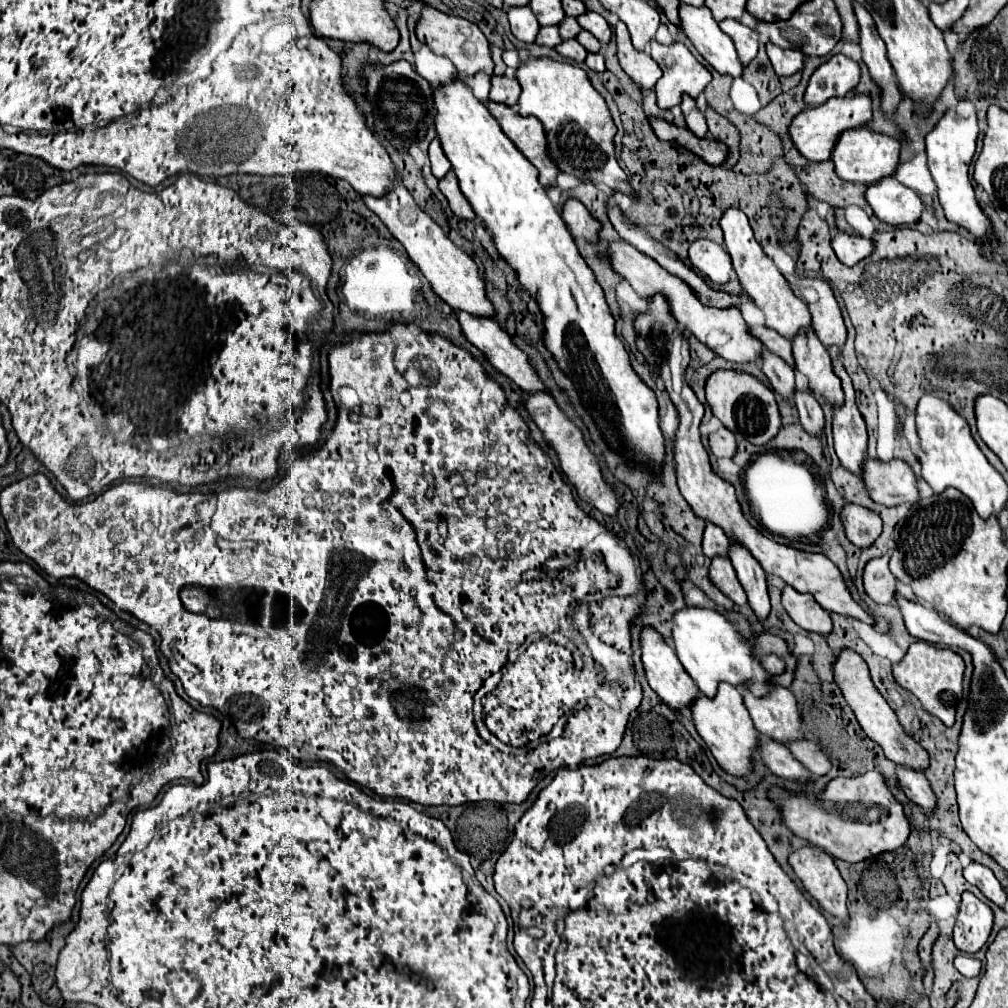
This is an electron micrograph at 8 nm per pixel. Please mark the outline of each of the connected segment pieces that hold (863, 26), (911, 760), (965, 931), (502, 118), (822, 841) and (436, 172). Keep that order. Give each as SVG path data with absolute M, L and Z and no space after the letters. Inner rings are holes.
M853 2L853 12L855 12L857 24L859 24L859 46L863 50L863 62L867 64L871 78L883 88L881 108L887 114L893 114L901 96L899 96L899 90L897 90L897 84L895 84L893 68L887 60L885 44L875 30L875 24L873 24L873 18L871 18L869 10L865 10L859 2Z
M843 650L839 654L833 670L835 670L835 682L839 684L839 688L841 688L843 696L845 696L845 700L847 700L847 704L853 708L853 712L855 712L861 728L863 728L863 732L883 748L885 756L891 762L901 764L901 766L911 768L911 770L917 770L917 772L925 772L929 768L929 756L927 756L925 748L919 742L915 742L901 728L901 724L899 724L899 720L895 716L895 710L887 704L887 700L875 688L865 660L857 652L853 652L853 650Z
M963 892L953 940L961 952L975 954L981 950L993 928L993 912L975 894Z
M487 102L487 108L495 116L507 138L517 146L517 150L539 170L539 182L545 188L555 186L559 168L549 156L543 124L539 124L539 120L531 116L519 116L513 108L507 108L505 104Z
M877 770L857 774L853 778L835 778L829 782L825 792L813 796L813 802L803 792L793 794L795 798L791 798L791 794L781 788L773 788L769 796L781 806L785 824L797 836L845 862L863 862L885 852L895 852L911 834L903 804L891 794L883 774Z
M437 138L429 144L429 160L431 160L433 176L435 176L437 180L439 180L443 174L447 174L447 170L451 170L451 164L449 164L447 156L443 154L441 144L439 144L439 140L437 140Z

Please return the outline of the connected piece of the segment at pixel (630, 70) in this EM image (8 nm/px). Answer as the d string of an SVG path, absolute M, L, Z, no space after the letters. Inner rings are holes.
M623 22L615 28L615 42L617 42L617 56L621 68L629 74L629 78L641 86L641 88L653 88L655 82L661 78L661 70L657 68L655 60L647 56L645 52L639 52L633 48L629 40L629 30Z

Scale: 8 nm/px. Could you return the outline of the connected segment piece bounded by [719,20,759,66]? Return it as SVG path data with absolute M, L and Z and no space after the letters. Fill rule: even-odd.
M723 20L719 24L719 28L735 42L739 60L747 66L757 56L759 34L755 30L751 30L751 28L747 28L745 24L741 24L739 20Z

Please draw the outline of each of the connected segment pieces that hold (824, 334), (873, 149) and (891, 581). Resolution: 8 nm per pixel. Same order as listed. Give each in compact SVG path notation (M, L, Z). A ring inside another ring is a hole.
M789 274L787 280L793 292L801 300L805 300L813 318L811 326L817 338L823 342L823 346L827 344L843 346L847 338L847 330L831 286L821 278L801 278L797 274Z
M857 128L851 132L843 132L843 136L839 136L831 160L835 162L835 172L839 178L869 186L895 174L899 166L899 152L901 152L901 142L897 138L885 136L867 128Z
M881 556L871 560L865 566L863 574L865 592L877 602L877 604L891 604L895 600L897 580L889 570L889 556Z

